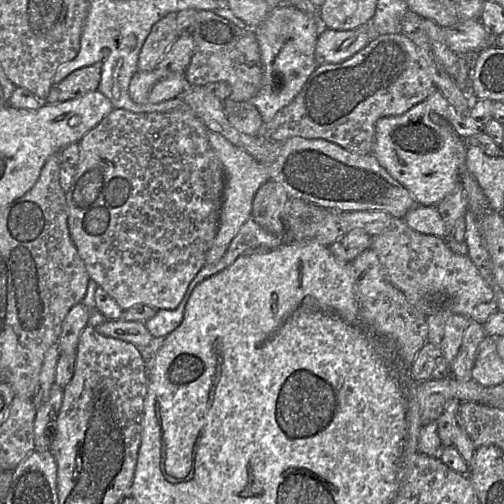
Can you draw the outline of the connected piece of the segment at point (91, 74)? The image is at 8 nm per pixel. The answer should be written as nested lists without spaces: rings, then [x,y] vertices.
[[[88,66],[73,71],[56,85],[52,85],[50,92],[43,103],[61,103],[79,98],[89,92],[97,91],[101,81],[100,70]]]

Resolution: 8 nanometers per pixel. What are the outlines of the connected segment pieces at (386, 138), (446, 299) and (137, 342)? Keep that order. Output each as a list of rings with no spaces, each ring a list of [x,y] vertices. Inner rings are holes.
[[[434,91],[431,93],[423,102],[417,104],[416,106],[409,109],[402,115],[399,116],[389,116],[380,118],[375,125],[375,140],[372,149],[372,155],[376,157],[379,164],[401,185],[403,185],[412,195],[417,204],[436,206],[445,196],[451,193],[459,184],[460,177],[459,172],[461,166],[466,161],[467,144],[465,140],[458,136],[455,131],[450,127],[447,120],[449,118],[449,102],[441,95],[439,91]]]
[[[393,219],[381,233],[372,235],[369,249],[378,256],[388,281],[426,316],[460,314],[483,324],[499,311],[493,290],[467,255],[453,252],[437,236],[409,228],[403,219]]]
[[[108,320],[95,328],[100,334],[123,340],[135,345],[138,349],[148,346],[153,336],[146,324],[140,321]]]

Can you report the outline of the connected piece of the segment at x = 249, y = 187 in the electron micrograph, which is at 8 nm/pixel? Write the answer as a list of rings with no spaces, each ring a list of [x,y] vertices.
[[[207,132],[210,146],[220,159],[225,176],[222,205],[220,209],[219,225],[216,237],[208,250],[205,263],[215,264],[226,253],[230,242],[237,235],[242,225],[250,218],[252,203],[259,188],[270,180],[266,168],[255,160],[244,149],[235,146],[218,132]]]

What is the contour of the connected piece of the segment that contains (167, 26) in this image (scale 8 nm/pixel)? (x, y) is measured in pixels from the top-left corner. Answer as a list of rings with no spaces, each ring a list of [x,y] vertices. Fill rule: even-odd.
[[[170,13],[152,26],[141,48],[137,71],[148,72],[154,70],[168,48],[177,39],[176,14]]]

